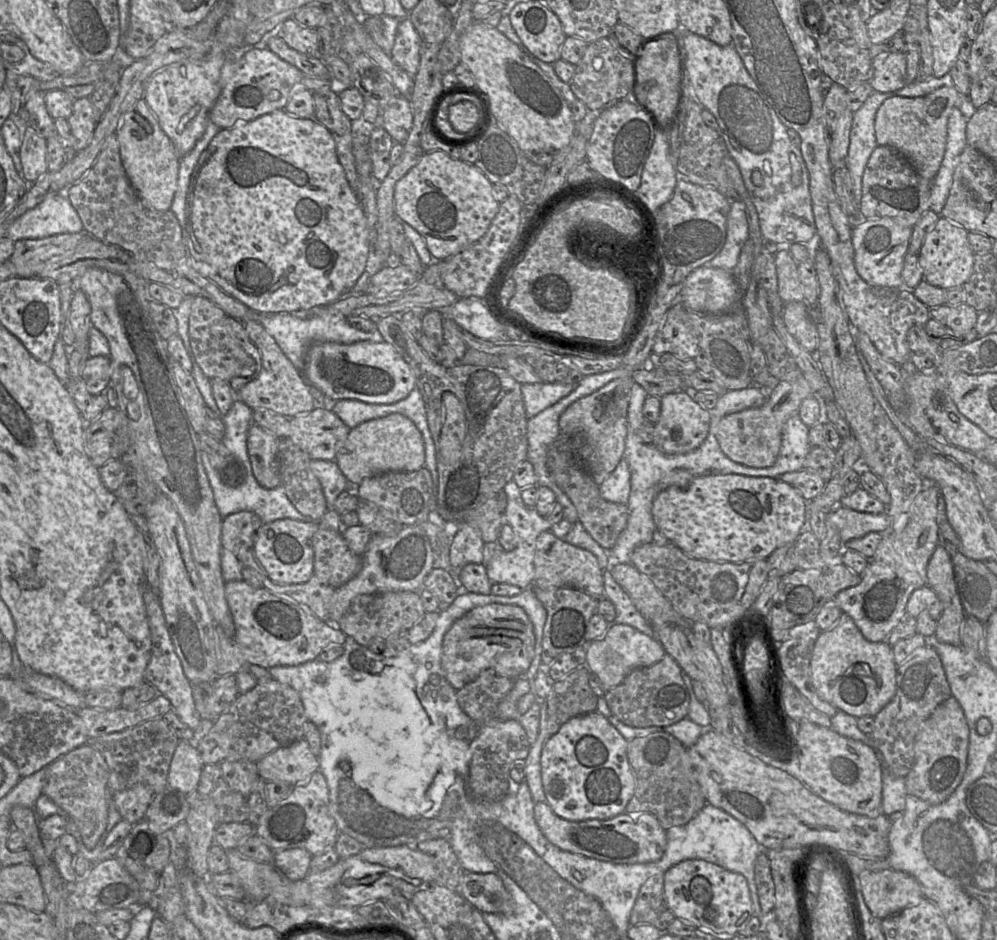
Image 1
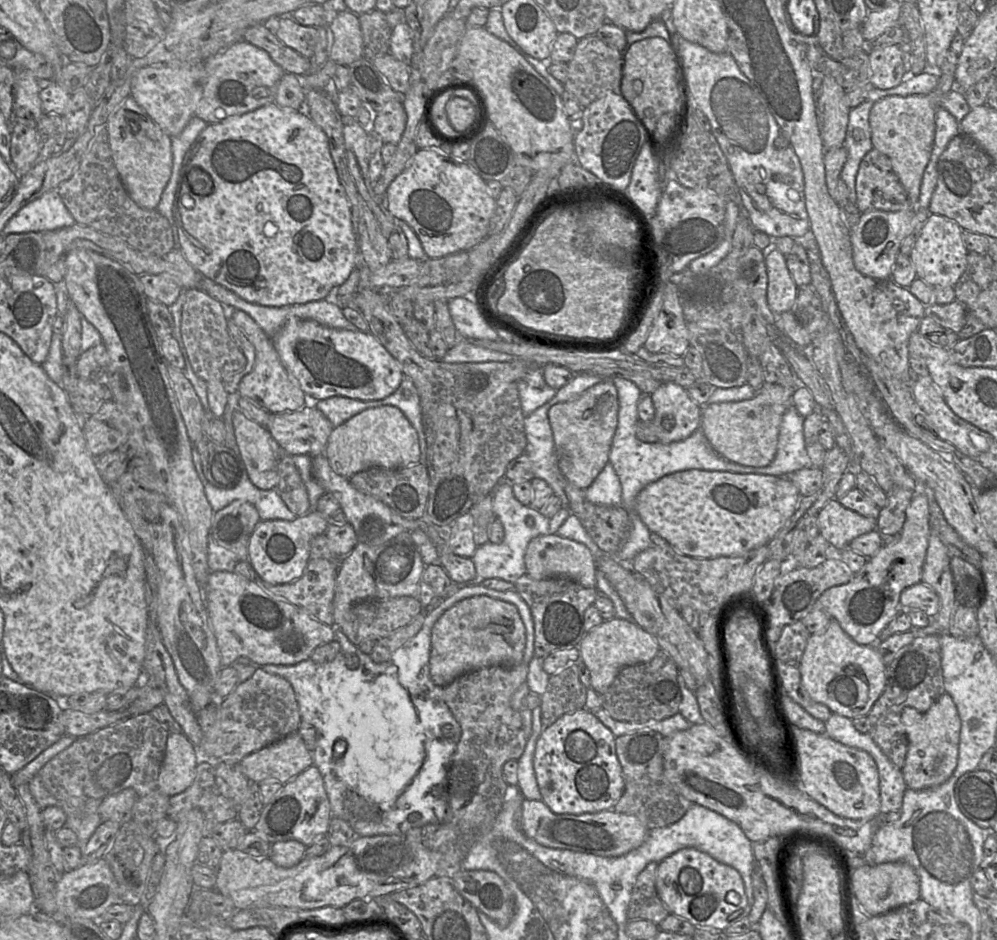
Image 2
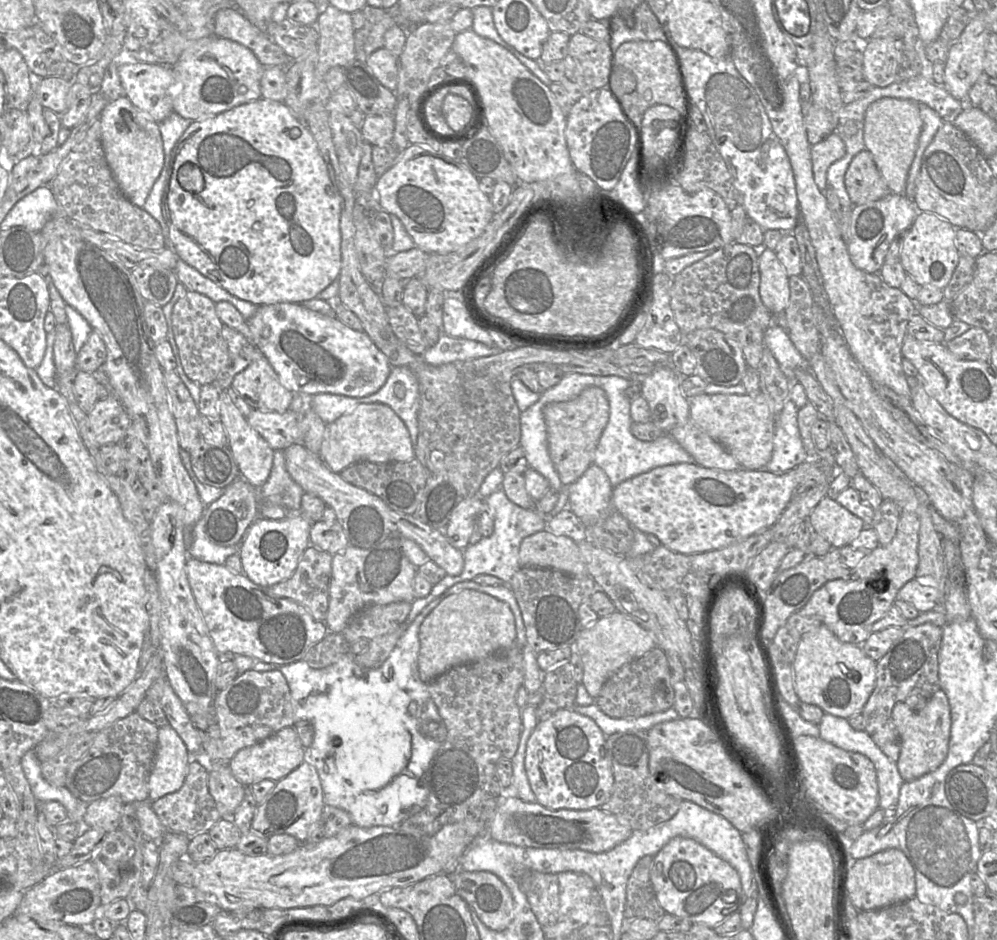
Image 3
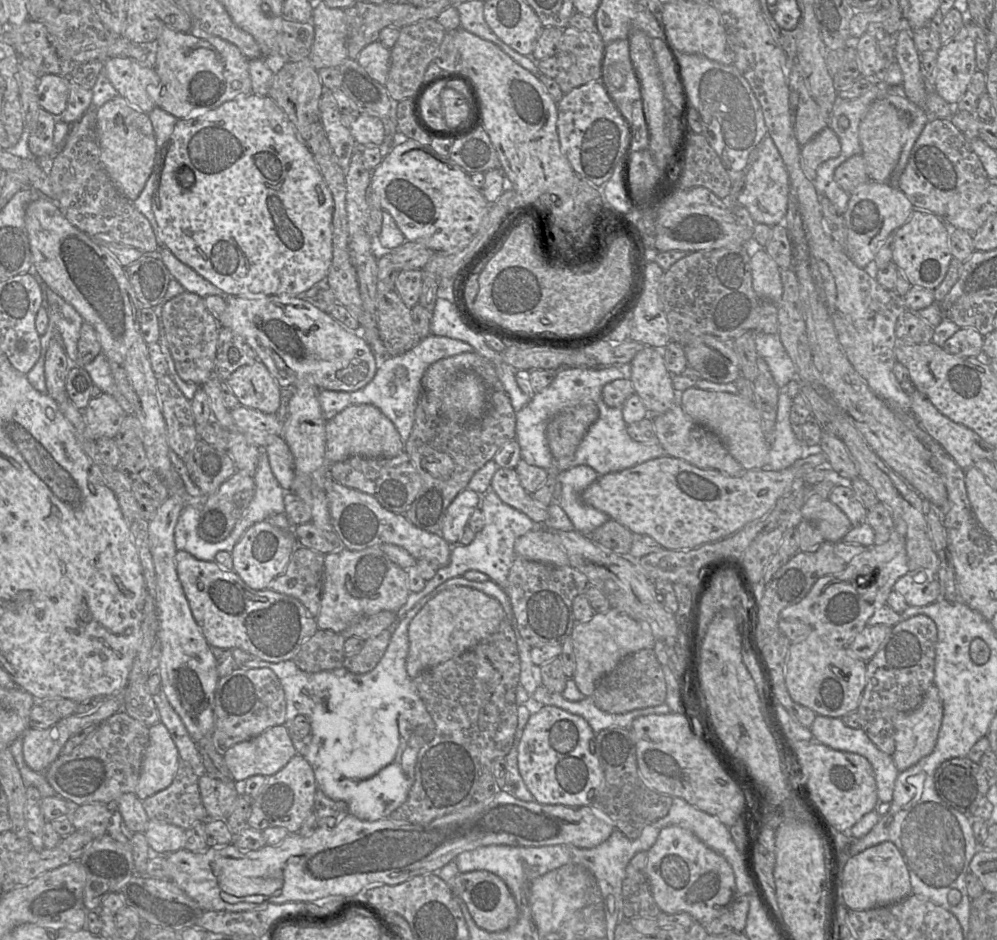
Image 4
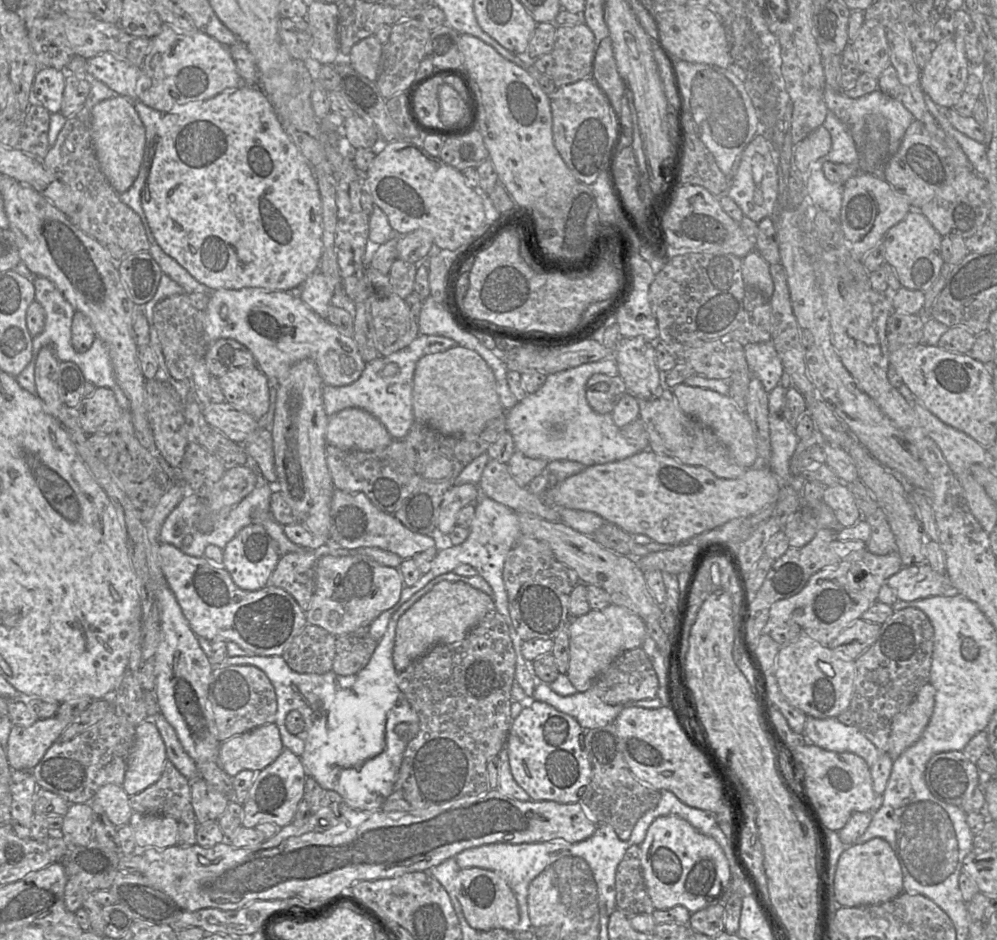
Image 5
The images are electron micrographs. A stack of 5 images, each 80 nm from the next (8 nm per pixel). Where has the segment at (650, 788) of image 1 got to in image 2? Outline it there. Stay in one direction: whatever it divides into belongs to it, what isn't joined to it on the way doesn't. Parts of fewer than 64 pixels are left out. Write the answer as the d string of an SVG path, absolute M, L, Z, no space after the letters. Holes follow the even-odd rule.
M636 731L615 738L617 758L621 765L624 791L613 811L636 816L648 829L662 828L680 820L693 804L667 781L663 756L667 737L654 731Z

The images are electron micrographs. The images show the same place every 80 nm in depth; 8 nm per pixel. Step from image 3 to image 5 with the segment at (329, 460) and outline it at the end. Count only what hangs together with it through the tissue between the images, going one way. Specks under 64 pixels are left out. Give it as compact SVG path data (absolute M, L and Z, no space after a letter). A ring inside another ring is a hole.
M348 407L329 417L327 444L340 449L372 451L387 446L392 440L386 427L361 408Z

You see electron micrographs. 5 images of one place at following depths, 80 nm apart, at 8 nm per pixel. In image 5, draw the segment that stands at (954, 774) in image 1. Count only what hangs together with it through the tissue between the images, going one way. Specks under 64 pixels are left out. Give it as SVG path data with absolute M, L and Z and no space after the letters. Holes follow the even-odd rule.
M932 684L923 685L917 692L912 703L903 711L896 714L892 720L889 739L888 755L894 761L907 748L915 744L922 736L927 727L935 706L935 688Z

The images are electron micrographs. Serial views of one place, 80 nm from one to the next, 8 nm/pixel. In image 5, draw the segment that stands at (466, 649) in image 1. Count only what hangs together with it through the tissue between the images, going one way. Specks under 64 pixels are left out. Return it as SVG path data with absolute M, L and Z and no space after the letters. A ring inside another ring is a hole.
M441 581L416 601L398 620L393 663L398 672L427 653L433 646L463 640L486 614L495 610L492 597L464 582Z

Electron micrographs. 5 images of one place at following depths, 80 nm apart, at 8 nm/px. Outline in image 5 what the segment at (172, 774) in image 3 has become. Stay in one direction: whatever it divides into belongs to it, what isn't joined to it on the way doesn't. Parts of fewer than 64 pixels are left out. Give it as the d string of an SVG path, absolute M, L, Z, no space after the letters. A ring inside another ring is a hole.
M153 721L138 724L121 787L128 795L145 790L160 779L167 761L165 744Z

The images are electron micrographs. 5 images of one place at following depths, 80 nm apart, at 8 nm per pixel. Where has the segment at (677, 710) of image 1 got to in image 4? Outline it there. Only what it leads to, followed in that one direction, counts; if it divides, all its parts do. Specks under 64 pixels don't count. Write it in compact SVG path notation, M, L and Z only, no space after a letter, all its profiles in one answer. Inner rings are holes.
M643 649L624 657L612 671L597 682L591 698L597 708L610 714L623 714L664 704L666 683L662 666L653 649Z

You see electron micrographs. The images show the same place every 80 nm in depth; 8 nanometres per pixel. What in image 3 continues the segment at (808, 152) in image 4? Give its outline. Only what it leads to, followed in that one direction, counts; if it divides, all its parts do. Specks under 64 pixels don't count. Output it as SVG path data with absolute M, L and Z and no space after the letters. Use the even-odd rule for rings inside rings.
M836 133L811 146L811 160L815 183L821 191L832 189L827 183L827 170L844 157L845 144Z

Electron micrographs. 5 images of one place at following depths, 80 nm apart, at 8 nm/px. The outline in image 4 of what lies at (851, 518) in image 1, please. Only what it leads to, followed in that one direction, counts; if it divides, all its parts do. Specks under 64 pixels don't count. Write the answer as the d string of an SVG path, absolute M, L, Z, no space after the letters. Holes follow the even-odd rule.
M816 494L804 503L801 514L819 529L825 541L833 544L842 541L853 527L848 517L836 505Z

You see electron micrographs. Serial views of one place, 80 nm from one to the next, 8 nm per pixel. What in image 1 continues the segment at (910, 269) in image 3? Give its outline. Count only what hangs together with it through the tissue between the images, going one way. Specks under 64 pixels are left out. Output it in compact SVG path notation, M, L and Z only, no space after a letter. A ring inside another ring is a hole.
M940 217L934 229L929 232L920 247L918 264L923 272L924 281L945 290L963 286L973 273L975 252L968 241L965 228Z

